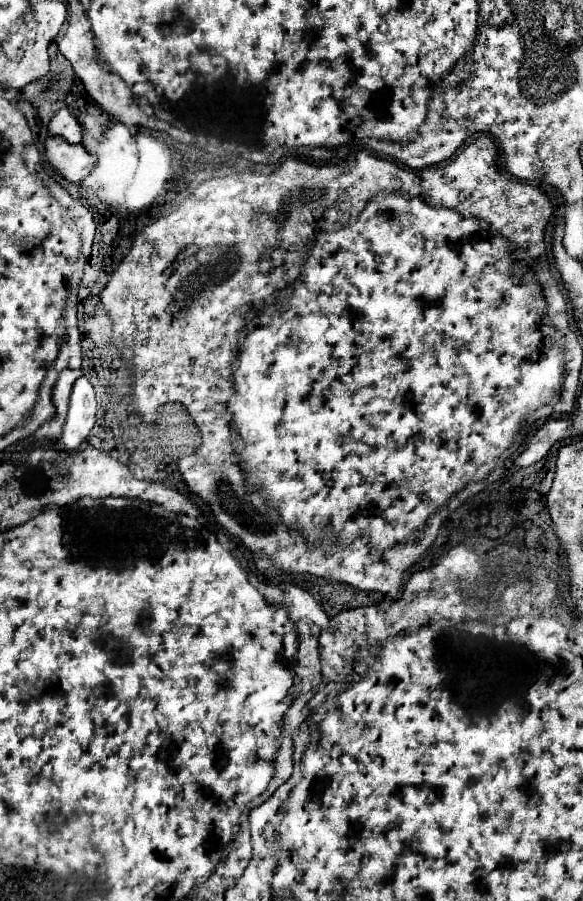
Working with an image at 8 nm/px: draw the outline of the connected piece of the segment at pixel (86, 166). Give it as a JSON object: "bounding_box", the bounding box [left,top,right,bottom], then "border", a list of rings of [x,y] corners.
{"bounding_box":[45,138,95,182],"border":[[[49,138],[45,146],[47,160],[69,182],[81,182],[95,168],[95,156],[81,154],[81,160],[79,160],[81,164],[77,164],[77,158],[75,160],[71,158],[71,146],[73,144],[65,142],[63,138]]]}

